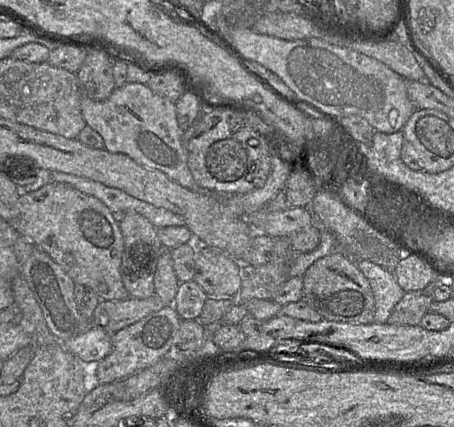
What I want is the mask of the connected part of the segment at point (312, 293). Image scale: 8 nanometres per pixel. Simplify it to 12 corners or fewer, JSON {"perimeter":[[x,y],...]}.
{"perimeter":[[343,251],[303,274],[323,319],[374,323],[368,279]]}

